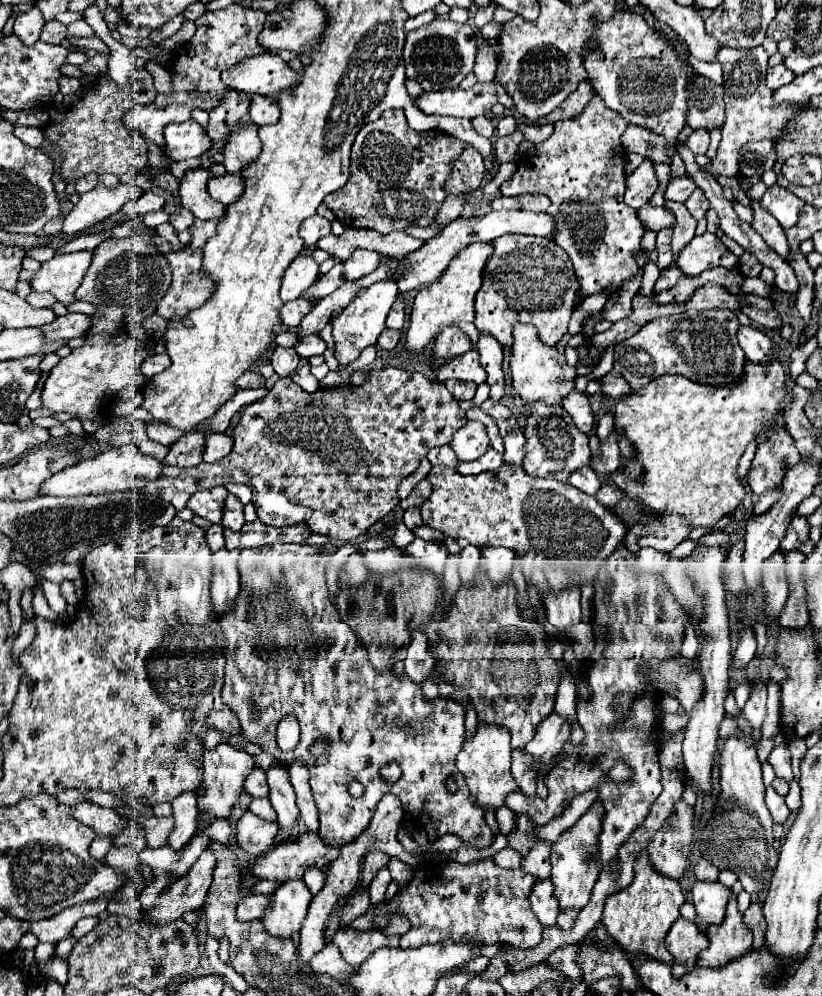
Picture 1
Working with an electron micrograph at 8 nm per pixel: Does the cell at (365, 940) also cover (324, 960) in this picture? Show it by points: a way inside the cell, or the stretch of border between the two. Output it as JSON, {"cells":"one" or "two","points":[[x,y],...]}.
{"cells":"two","points":[[332,942],[337,947],[339,947],[340,954],[343,956],[344,962],[350,963],[352,966],[355,967],[360,967]]}

